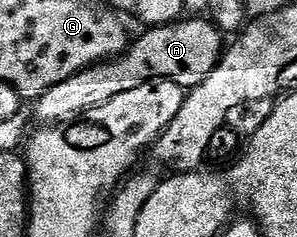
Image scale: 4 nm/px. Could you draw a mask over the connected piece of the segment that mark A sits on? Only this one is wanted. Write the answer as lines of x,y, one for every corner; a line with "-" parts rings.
178,19
171,25
146,28
145,34
138,41
136,38
118,57
79,71
71,75
71,79
63,79
63,83
48,89
42,97
36,98
38,119
49,127
72,122
87,111
107,103
107,99
115,99
115,95
139,87
144,81
167,79
179,83
186,91
203,83
203,79
211,75
211,71
221,60
223,34
212,20
185,20

